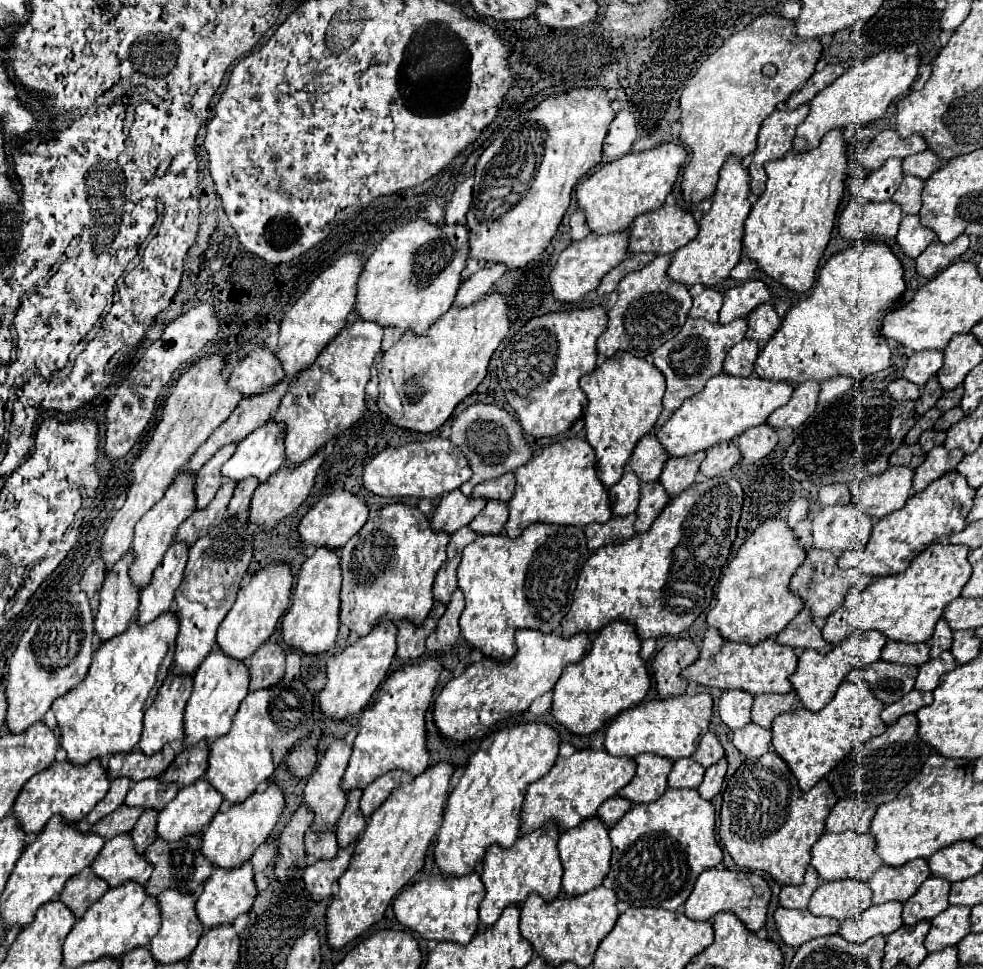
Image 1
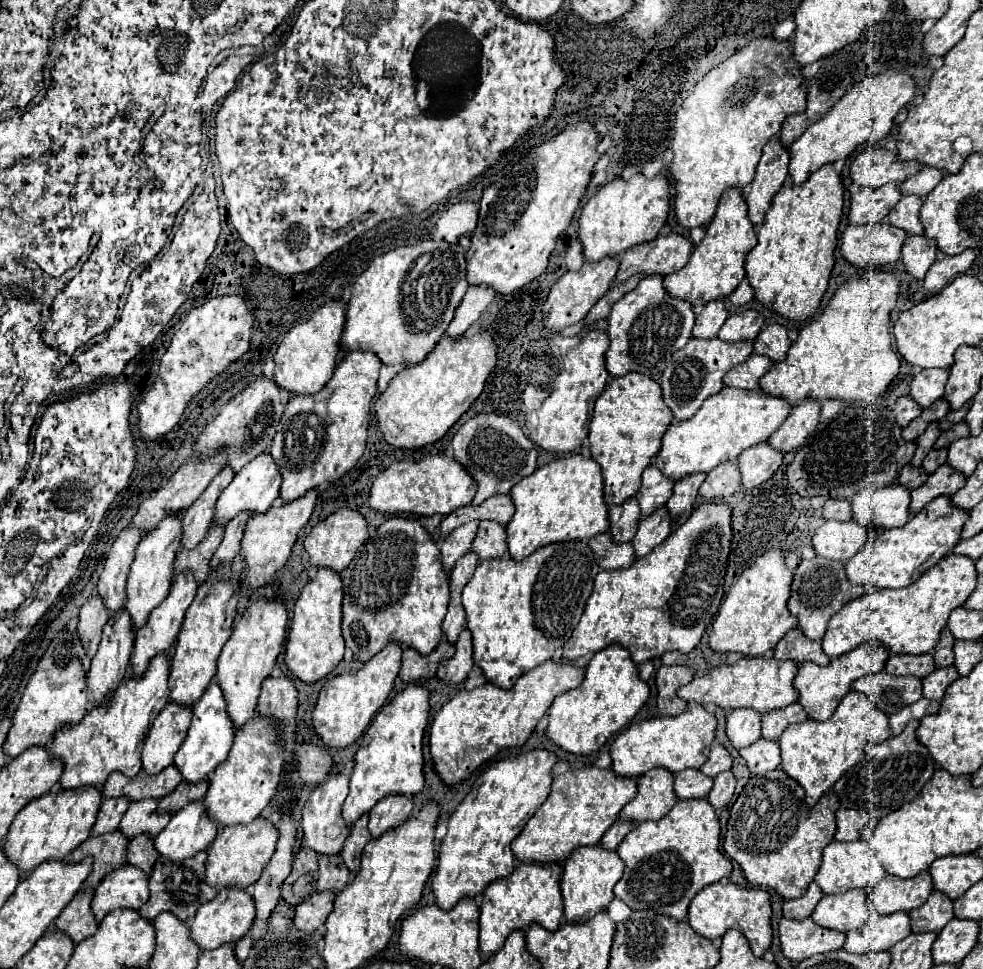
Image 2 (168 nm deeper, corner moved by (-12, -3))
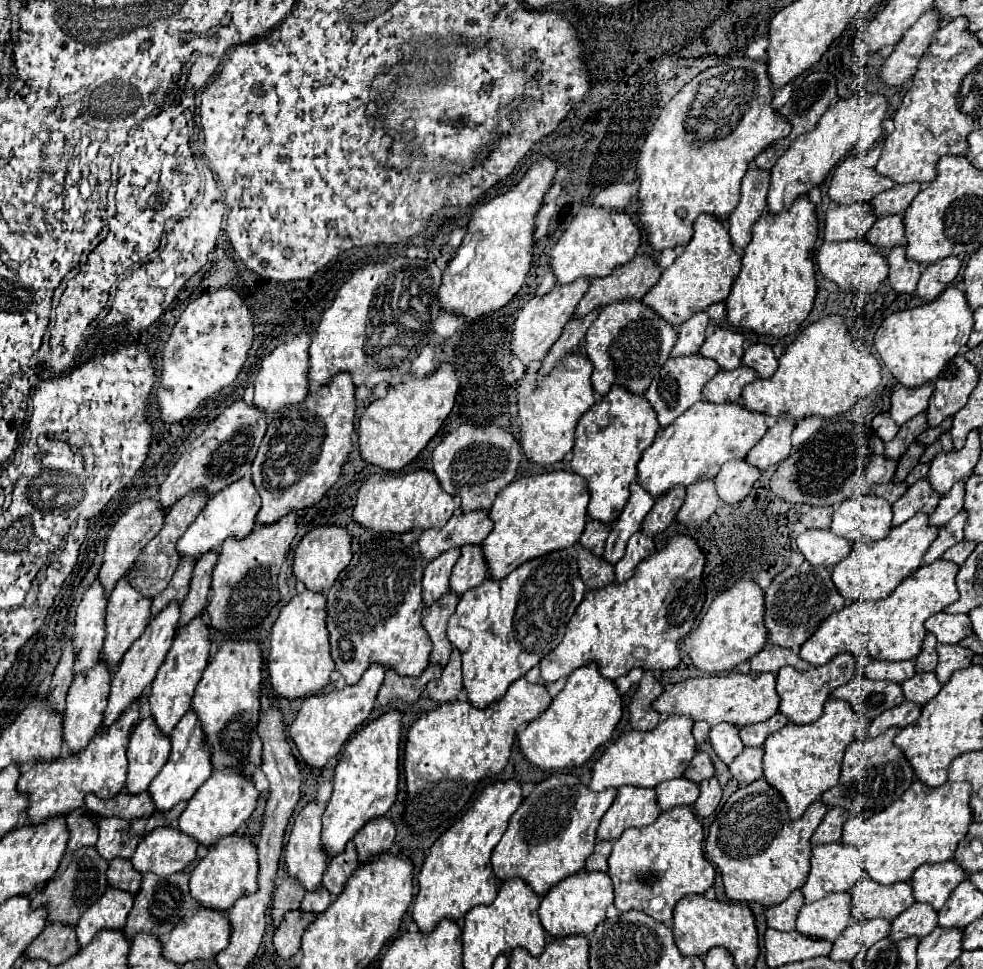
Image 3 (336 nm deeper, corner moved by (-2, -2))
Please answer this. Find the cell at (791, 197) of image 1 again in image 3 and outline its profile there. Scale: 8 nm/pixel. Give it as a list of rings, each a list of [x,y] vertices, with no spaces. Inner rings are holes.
[[[808,195],[798,197],[788,213],[770,215],[764,211],[752,227],[752,241],[744,249],[742,271],[726,299],[728,325],[776,339],[796,333],[810,315],[816,297],[816,239],[818,221]]]

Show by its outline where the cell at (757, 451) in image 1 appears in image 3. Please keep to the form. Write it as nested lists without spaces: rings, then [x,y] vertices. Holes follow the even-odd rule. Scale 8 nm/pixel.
[[[744,459],[728,461],[720,467],[714,487],[716,487],[720,501],[734,505],[750,493],[752,485],[758,481],[758,477],[760,477],[758,469],[750,467]]]

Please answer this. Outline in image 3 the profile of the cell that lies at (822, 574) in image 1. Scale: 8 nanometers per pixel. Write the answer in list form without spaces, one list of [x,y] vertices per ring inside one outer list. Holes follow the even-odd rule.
[[[802,563],[800,567],[788,567],[772,579],[772,585],[764,591],[764,625],[768,629],[768,641],[786,649],[798,649],[818,627],[820,623],[844,607],[844,597],[836,591],[830,569],[812,567]]]

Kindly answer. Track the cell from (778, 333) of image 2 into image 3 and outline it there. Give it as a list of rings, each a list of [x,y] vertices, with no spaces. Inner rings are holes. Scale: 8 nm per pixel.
[[[752,343],[746,347],[742,365],[754,369],[760,379],[770,379],[778,369],[778,361],[776,361],[772,349],[768,345],[760,345],[760,343]]]

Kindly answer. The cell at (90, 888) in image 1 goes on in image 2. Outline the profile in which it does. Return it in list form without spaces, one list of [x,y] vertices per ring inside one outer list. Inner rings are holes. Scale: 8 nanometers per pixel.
[[[92,888],[76,892],[72,902],[64,908],[64,912],[60,912],[60,916],[54,922],[56,928],[68,932],[76,944],[92,936],[98,928],[96,916],[92,914],[92,898],[94,898]]]

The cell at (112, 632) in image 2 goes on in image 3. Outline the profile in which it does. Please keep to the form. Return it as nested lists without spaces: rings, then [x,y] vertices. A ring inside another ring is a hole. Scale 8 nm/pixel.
[[[102,661],[94,665],[82,679],[72,681],[72,687],[66,697],[66,711],[62,721],[62,737],[72,755],[84,751],[90,739],[100,729],[100,723],[104,719],[104,709],[108,703],[108,693],[110,693],[110,673],[106,671],[106,665],[102,665]]]

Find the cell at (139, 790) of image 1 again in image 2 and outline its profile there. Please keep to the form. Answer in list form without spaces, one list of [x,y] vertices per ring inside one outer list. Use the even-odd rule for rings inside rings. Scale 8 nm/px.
[[[144,798],[138,802],[132,802],[130,808],[126,810],[120,830],[134,838],[138,834],[150,834],[156,836],[160,830],[166,828],[166,824],[170,822],[170,812],[158,812],[158,800],[156,798]]]

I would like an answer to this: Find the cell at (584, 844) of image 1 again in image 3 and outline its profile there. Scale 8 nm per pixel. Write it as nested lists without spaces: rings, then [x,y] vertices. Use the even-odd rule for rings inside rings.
[[[580,871],[574,879],[564,879],[542,899],[538,915],[548,939],[562,939],[568,935],[588,935],[596,929],[598,923],[606,919],[606,909],[614,901],[614,891],[610,887],[610,877],[606,873],[586,873]]]

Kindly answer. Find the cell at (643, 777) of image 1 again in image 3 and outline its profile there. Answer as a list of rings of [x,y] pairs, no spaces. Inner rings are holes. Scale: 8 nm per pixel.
[[[620,787],[612,807],[600,821],[598,841],[614,841],[628,827],[652,825],[660,815],[654,791],[638,791],[636,787]]]

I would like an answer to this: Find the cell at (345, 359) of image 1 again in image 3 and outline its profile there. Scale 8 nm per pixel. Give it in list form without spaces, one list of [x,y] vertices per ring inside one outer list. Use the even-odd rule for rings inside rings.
[[[336,375],[330,387],[322,387],[322,391],[312,391],[302,403],[284,407],[282,411],[276,411],[274,415],[266,417],[268,429],[260,443],[258,455],[252,463],[252,483],[258,495],[262,497],[262,507],[256,515],[256,523],[272,525],[292,511],[314,507],[328,493],[328,489],[338,481],[342,473],[342,465],[352,447],[354,411],[356,411],[354,391],[356,387],[354,383],[350,383],[350,375]]]

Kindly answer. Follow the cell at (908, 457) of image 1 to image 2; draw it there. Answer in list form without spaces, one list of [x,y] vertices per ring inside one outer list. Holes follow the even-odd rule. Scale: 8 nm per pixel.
[[[906,464],[906,466],[902,468],[900,476],[898,476],[898,482],[900,482],[900,484],[904,484],[906,488],[914,490],[914,488],[922,486],[922,484],[926,482],[926,478],[928,478],[928,474],[926,474],[924,470],[920,470],[920,468],[914,468],[912,464]]]

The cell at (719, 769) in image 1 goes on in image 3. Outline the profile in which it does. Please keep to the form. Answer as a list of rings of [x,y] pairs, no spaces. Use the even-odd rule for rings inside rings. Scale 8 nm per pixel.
[[[716,777],[702,781],[702,783],[700,783],[700,797],[698,797],[698,801],[694,803],[694,813],[696,813],[696,817],[700,817],[700,819],[708,817],[708,815],[718,807],[720,797],[722,797],[722,789],[720,789]]]

